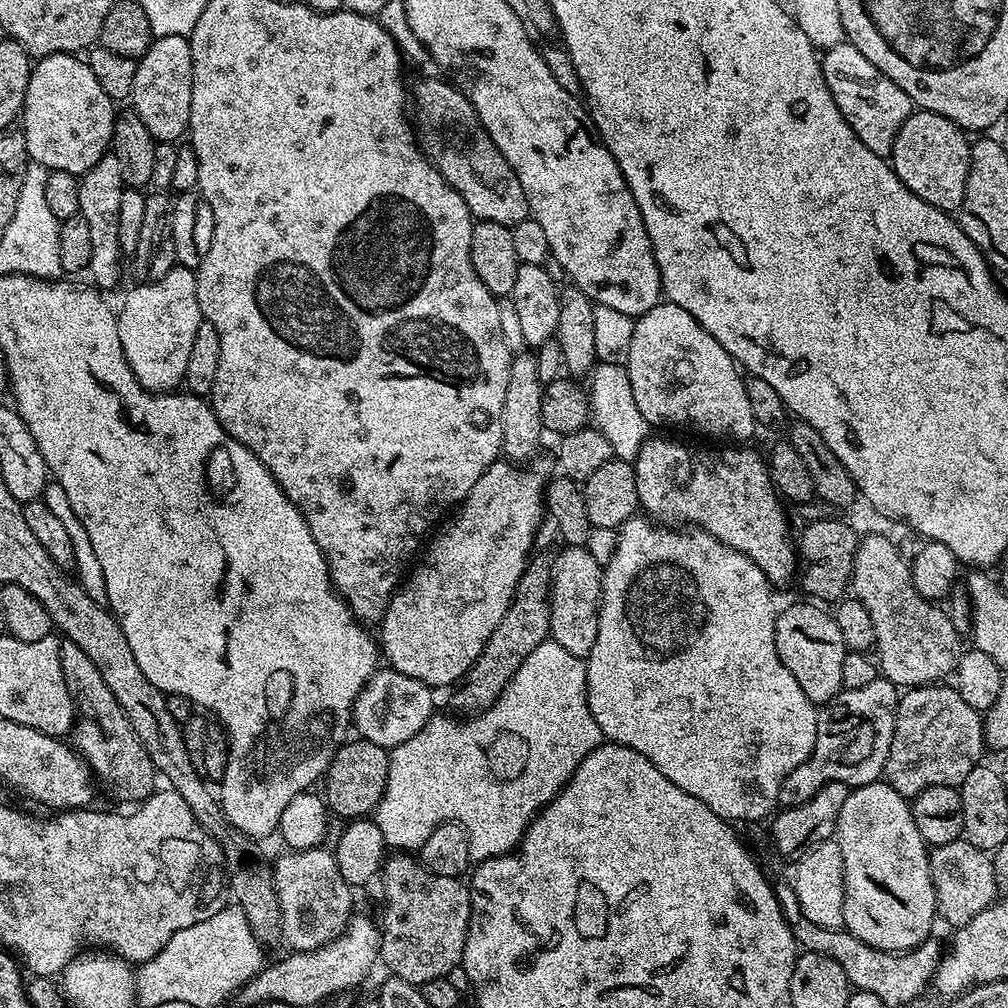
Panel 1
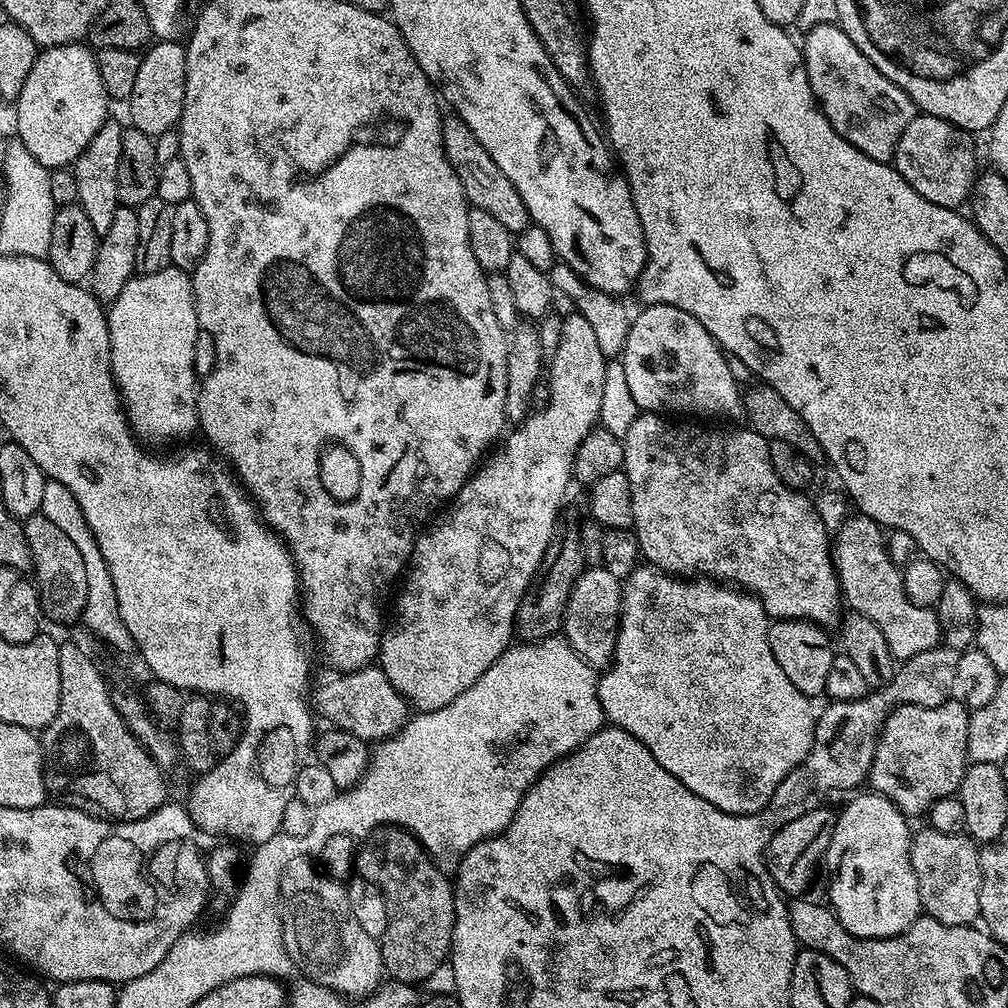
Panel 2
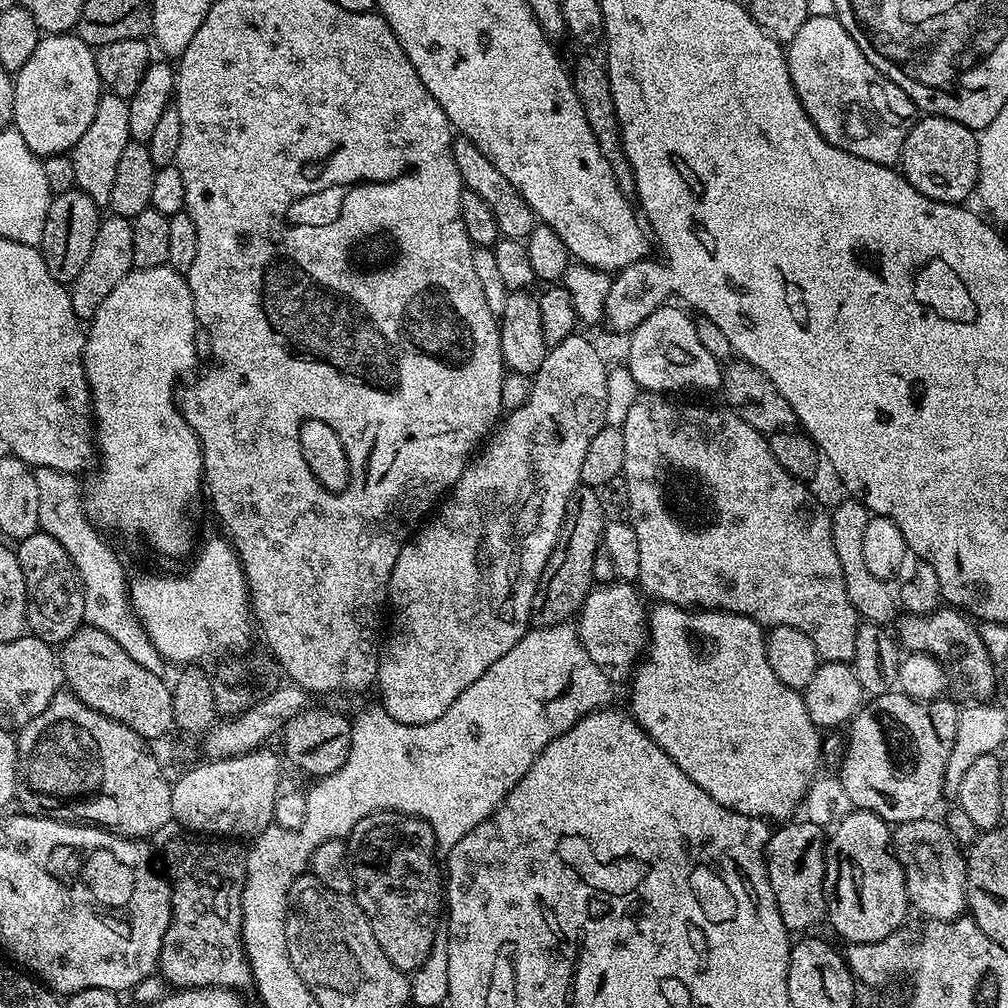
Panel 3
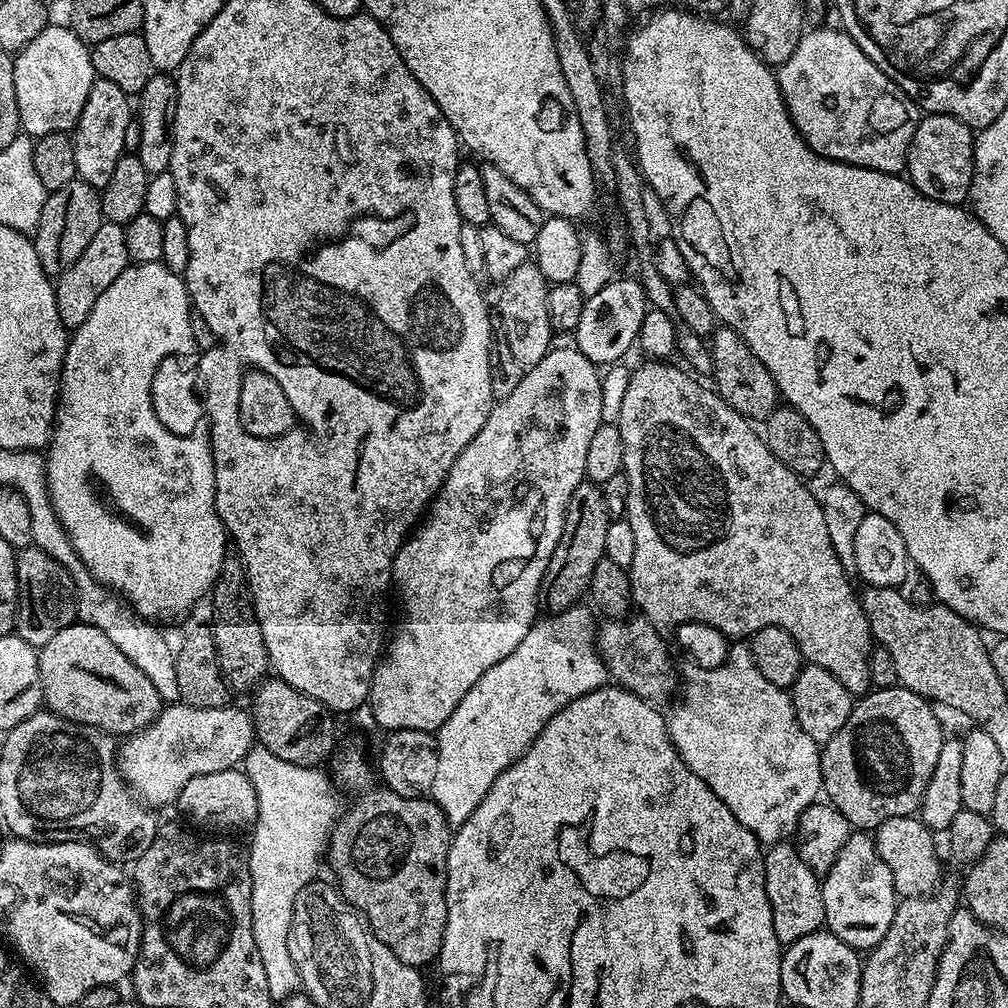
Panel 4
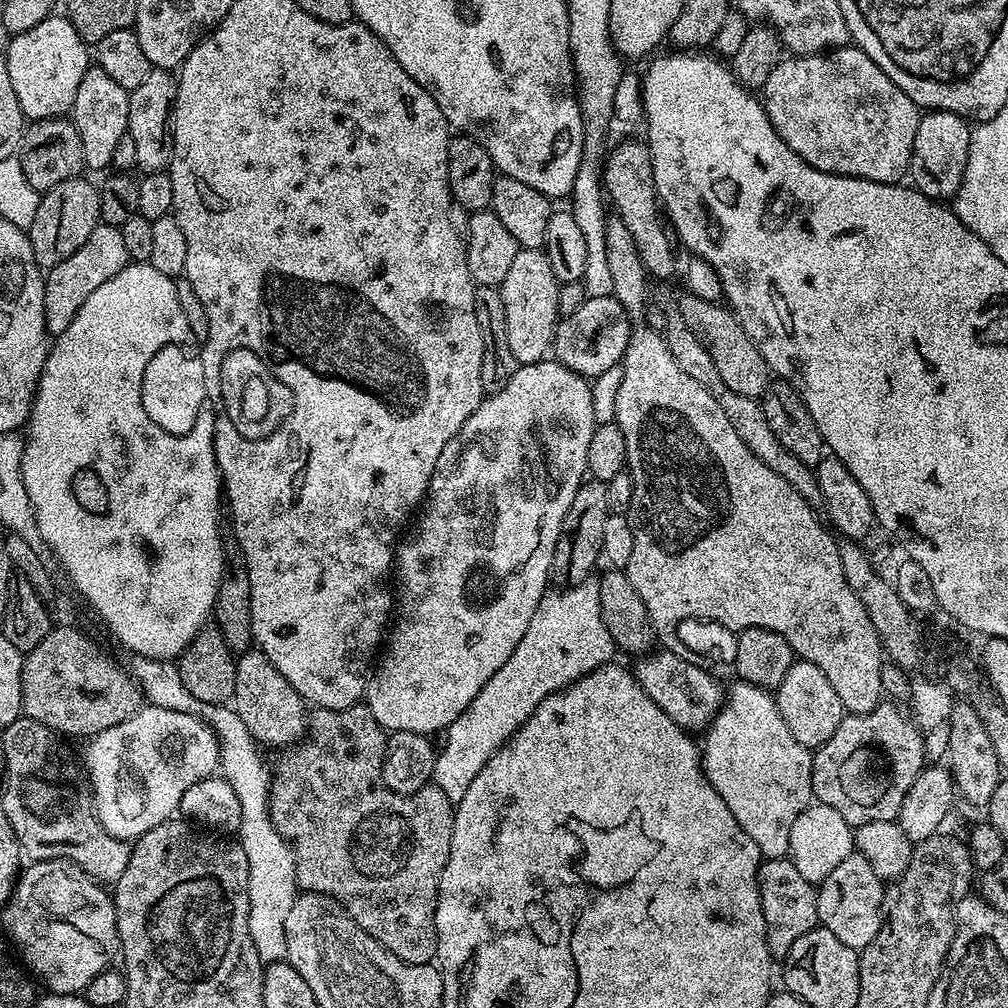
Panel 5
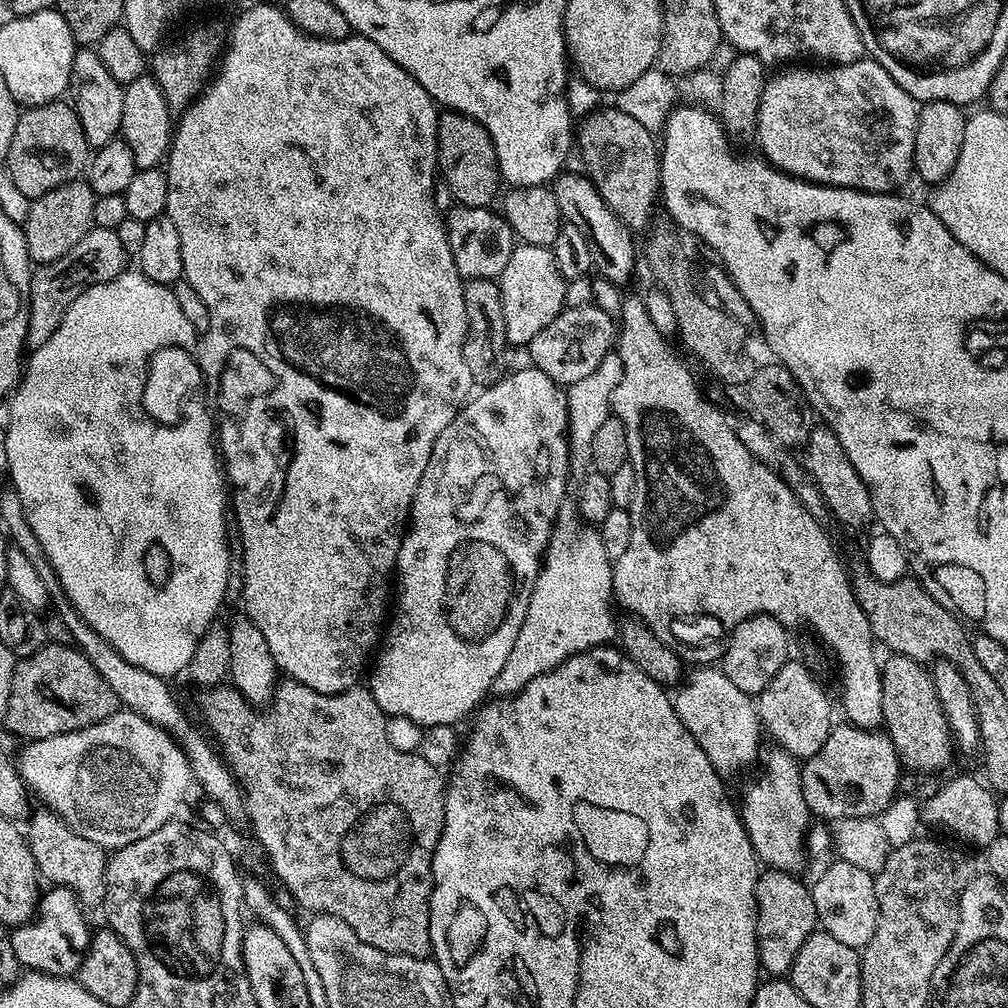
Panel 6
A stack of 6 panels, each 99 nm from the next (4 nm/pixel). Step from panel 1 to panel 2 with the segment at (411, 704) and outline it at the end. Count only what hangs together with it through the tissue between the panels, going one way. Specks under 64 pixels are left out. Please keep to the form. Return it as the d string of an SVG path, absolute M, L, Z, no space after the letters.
M378 666L333 675L333 680L316 688L315 711L329 720L332 728L354 734L365 742L379 742L393 736L410 718L410 705L402 693L390 686L390 678Z

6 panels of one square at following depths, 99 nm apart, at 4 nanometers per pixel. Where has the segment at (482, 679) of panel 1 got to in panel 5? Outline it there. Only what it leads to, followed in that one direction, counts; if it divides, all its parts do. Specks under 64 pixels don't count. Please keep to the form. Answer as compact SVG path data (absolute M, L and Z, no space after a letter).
M589 479L581 484L574 494L574 502L570 502L570 510L566 510L566 518L560 527L560 537L554 550L550 576L555 583L557 580L557 585L571 586L589 579L591 572L588 571L595 566L596 560L601 559L602 529L609 515L607 483Z

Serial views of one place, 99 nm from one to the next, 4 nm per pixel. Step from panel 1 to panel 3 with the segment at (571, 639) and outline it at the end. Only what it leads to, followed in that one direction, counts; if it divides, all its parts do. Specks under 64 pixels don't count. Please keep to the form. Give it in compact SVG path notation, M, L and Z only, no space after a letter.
M604 582L593 587L578 613L578 631L582 646L586 646L586 654L590 654L594 666L613 682L627 681L633 675L646 648L646 607L639 595L641 593L631 583Z

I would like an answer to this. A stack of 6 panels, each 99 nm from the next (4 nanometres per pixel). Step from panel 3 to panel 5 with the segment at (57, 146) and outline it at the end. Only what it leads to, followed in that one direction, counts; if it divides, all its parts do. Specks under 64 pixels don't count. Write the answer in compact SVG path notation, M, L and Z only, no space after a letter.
M67 15L47 16L38 22L38 26L34 26L34 30L12 36L9 41L6 55L10 66L10 82L14 86L14 94L18 94L18 106L22 106L24 117L32 122L67 117L74 106L74 94L78 94L78 82L82 82L82 74L86 74L90 67L89 45L85 44L78 30L74 30Z

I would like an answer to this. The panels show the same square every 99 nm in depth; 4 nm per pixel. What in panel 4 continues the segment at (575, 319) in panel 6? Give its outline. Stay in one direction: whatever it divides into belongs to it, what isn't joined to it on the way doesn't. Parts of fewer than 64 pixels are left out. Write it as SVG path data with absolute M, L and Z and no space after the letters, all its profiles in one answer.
M613 278L598 294L585 299L582 319L574 333L574 347L597 366L611 366L625 359L624 355L637 343L640 323L649 312L650 305L642 285L636 278L620 280Z

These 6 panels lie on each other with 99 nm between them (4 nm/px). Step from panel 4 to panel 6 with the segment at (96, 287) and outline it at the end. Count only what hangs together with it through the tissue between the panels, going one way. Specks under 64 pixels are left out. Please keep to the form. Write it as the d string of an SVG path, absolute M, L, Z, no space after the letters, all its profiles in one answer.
M92 227L70 250L70 254L62 254L49 264L41 264L33 271L32 281L30 282L30 318L28 319L28 329L26 330L26 345L29 349L42 346L50 334L62 322L62 314L90 286L110 282L114 277L121 276L129 267L130 257L128 251L122 246L118 234L114 228Z

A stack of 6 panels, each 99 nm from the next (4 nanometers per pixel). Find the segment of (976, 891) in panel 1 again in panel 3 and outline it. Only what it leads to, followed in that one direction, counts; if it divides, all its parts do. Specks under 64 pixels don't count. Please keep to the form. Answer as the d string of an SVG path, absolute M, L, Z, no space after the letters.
M932 819L895 825L892 847L904 871L909 905L928 920L958 920L968 902L966 856L961 845L948 833L947 826L939 819Z

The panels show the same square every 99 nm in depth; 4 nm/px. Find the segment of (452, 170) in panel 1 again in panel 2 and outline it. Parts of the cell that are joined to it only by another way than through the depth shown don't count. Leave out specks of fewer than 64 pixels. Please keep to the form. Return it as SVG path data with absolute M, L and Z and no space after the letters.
M452 114L449 117L449 120L447 117L443 121L444 153L450 167L458 174L458 182L462 182L462 190L469 205L478 210L486 210L490 218L502 222L502 226L506 226L506 230L514 234L526 230L530 226L526 202L522 202L522 194L514 190L514 182L510 182L510 178L506 178L502 170L498 170L494 158L490 158L490 154L482 150L478 138L474 138L474 133L470 131L470 126L466 126L466 122L462 122L458 115Z

